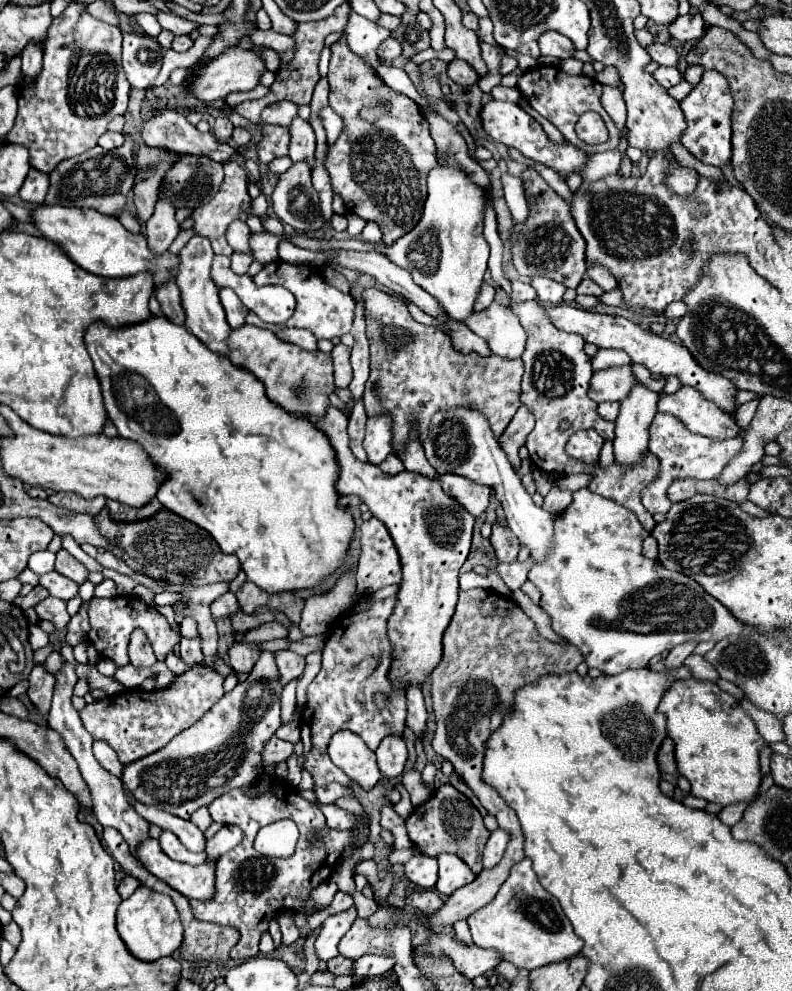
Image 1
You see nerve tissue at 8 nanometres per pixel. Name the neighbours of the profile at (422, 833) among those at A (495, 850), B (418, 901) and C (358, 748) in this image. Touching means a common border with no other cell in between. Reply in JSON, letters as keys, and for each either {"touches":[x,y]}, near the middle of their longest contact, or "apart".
{"A":{"touches":[482,852]},"B":"apart","C":"apart"}

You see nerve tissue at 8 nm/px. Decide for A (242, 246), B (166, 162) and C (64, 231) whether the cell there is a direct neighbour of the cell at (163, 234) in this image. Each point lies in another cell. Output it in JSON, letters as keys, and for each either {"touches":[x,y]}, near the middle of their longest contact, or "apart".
{"A":"apart","B":{"touches":[153,210]},"C":{"touches":[150,247]}}

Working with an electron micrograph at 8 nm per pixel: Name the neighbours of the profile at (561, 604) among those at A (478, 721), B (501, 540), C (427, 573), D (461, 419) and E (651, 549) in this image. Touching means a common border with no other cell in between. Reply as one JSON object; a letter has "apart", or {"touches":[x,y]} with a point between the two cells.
{"A":{"touches":[576,648]},"B":"apart","C":"apart","D":{"touches":[551,542]},"E":{"touches":[642,552]}}

